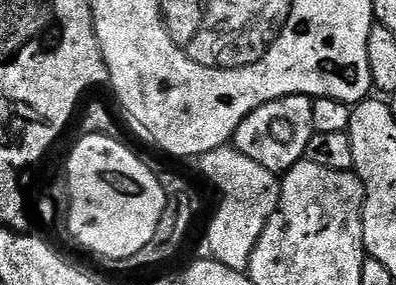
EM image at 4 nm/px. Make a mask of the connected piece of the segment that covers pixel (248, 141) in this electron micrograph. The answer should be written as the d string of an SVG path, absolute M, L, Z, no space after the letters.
M288 96L282 100L267 102L251 114L247 114L247 118L243 118L243 122L239 122L239 126L233 132L232 147L238 148L243 154L247 154L247 158L251 158L251 162L259 162L259 166L263 166L267 170L284 174L289 171L291 166L295 166L305 159L307 142L311 142L314 133L311 122L312 109L313 100L308 96Z

